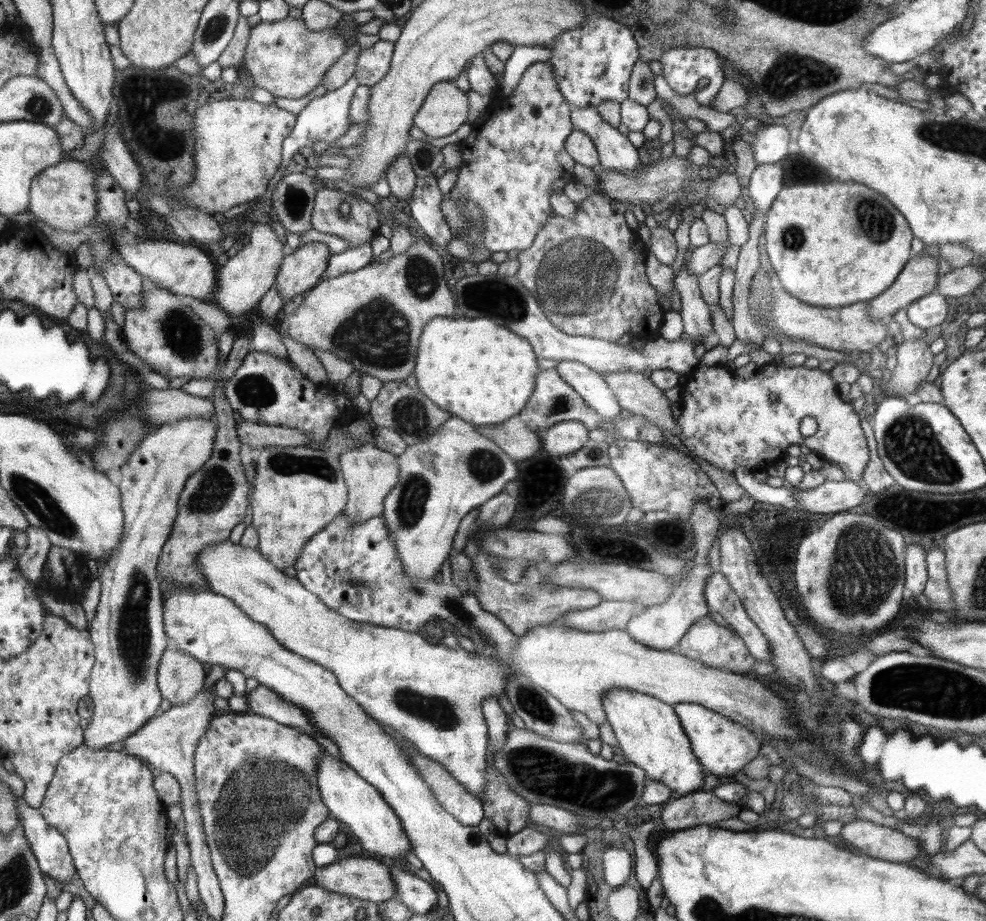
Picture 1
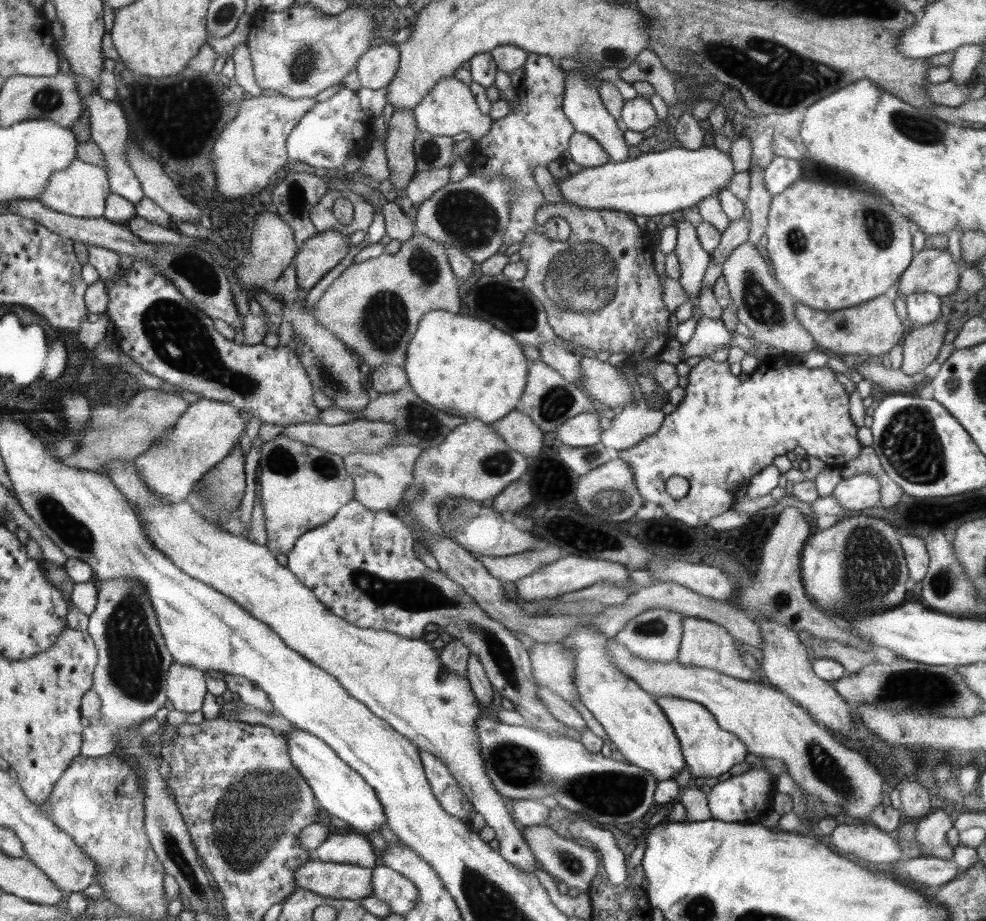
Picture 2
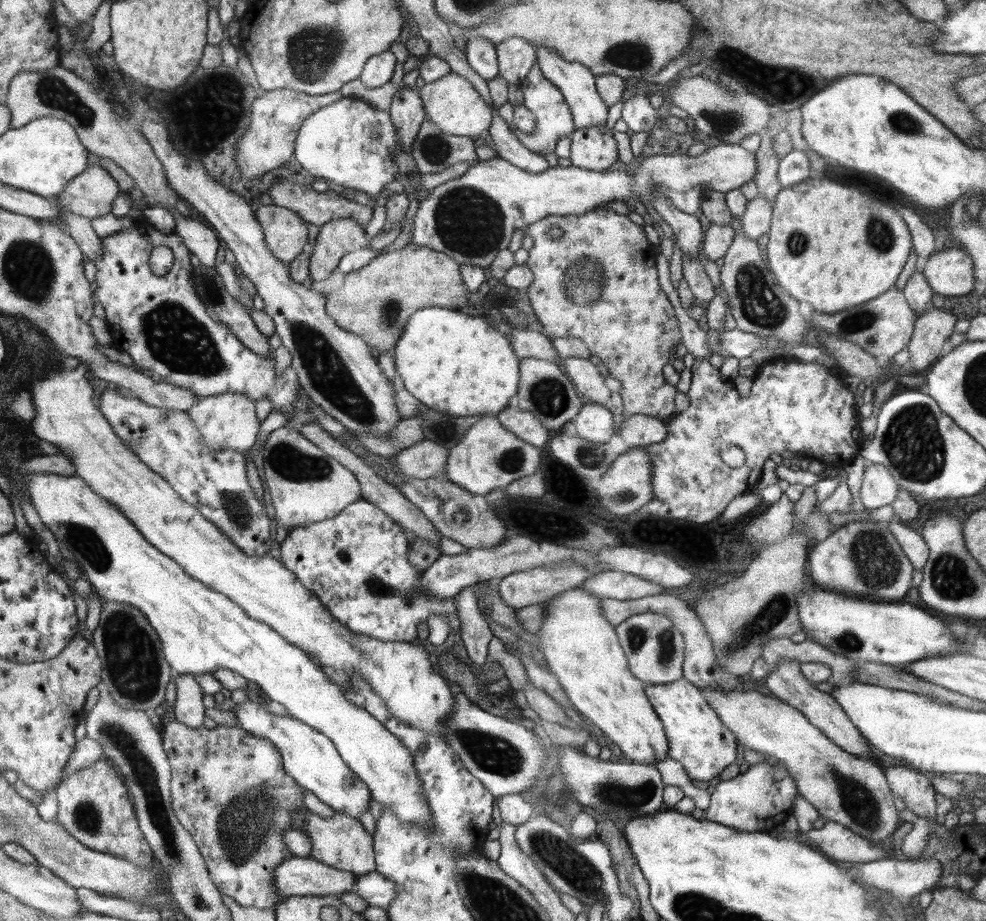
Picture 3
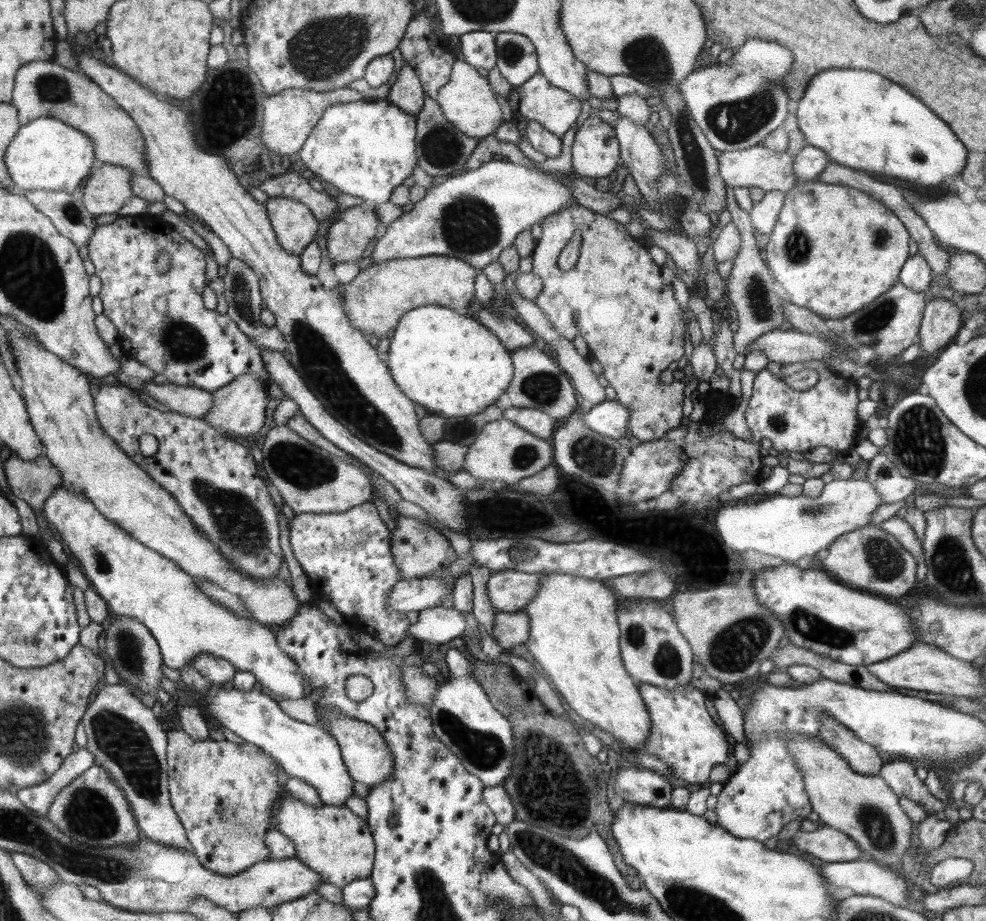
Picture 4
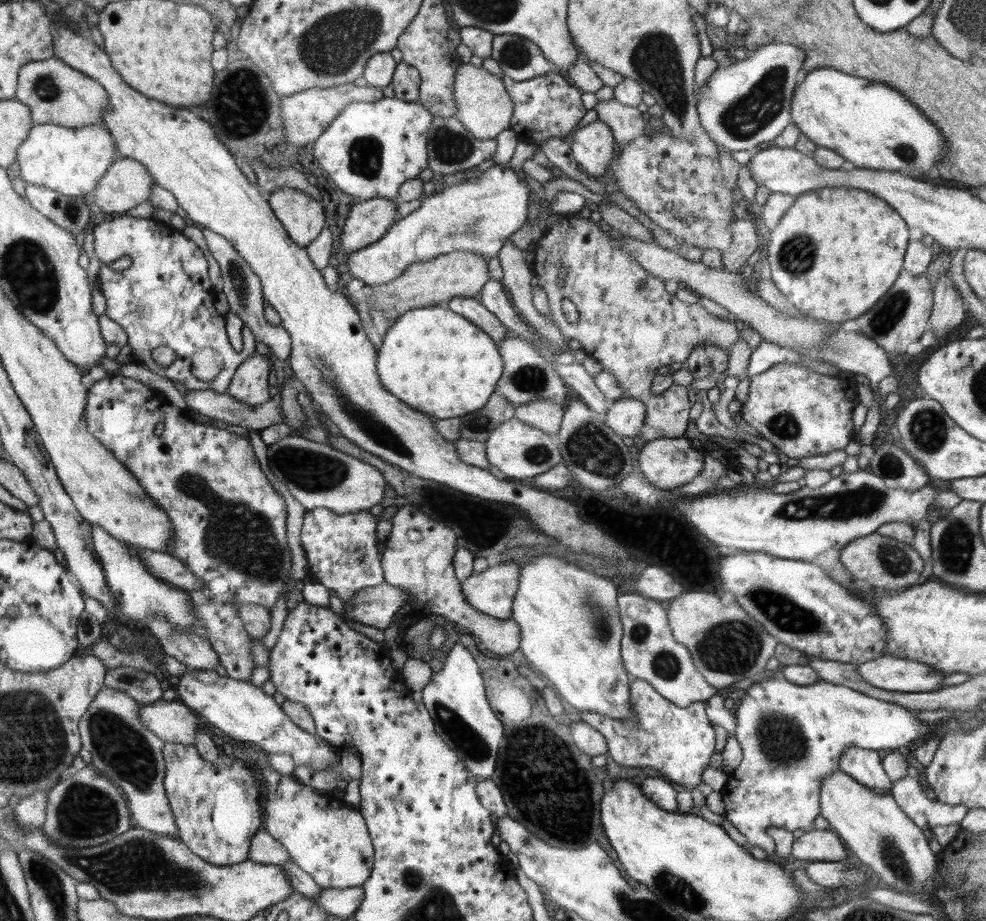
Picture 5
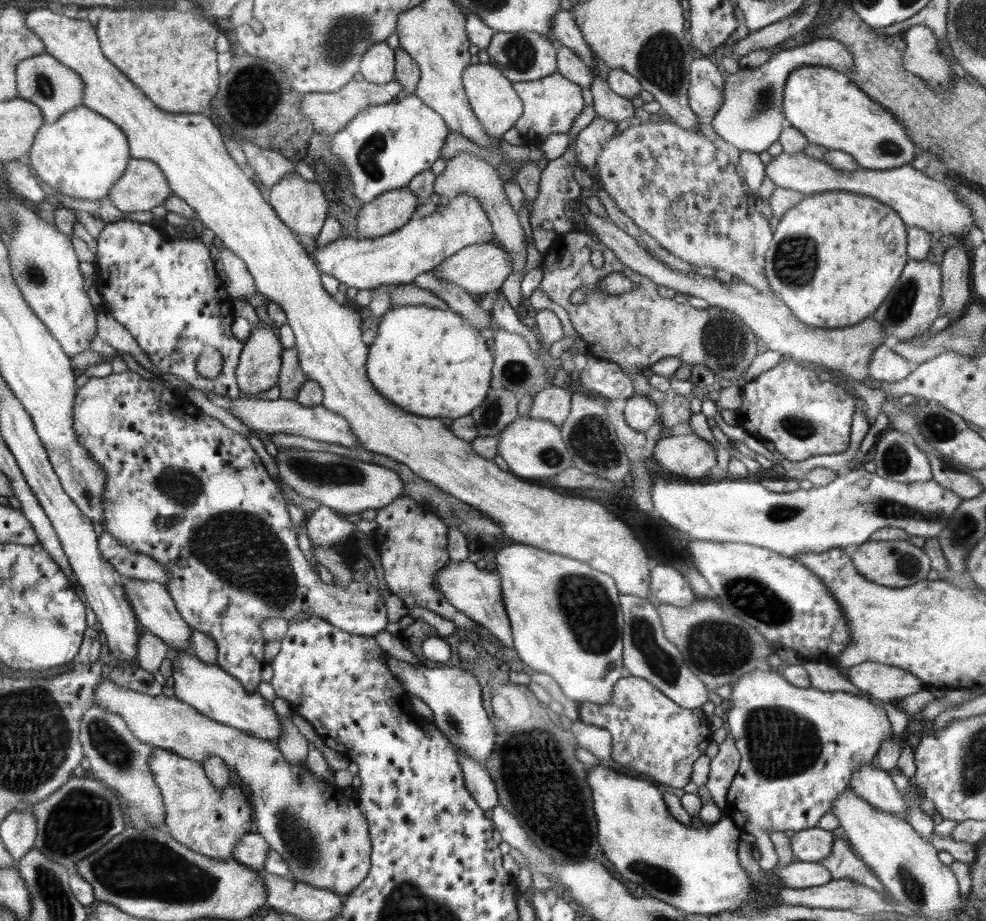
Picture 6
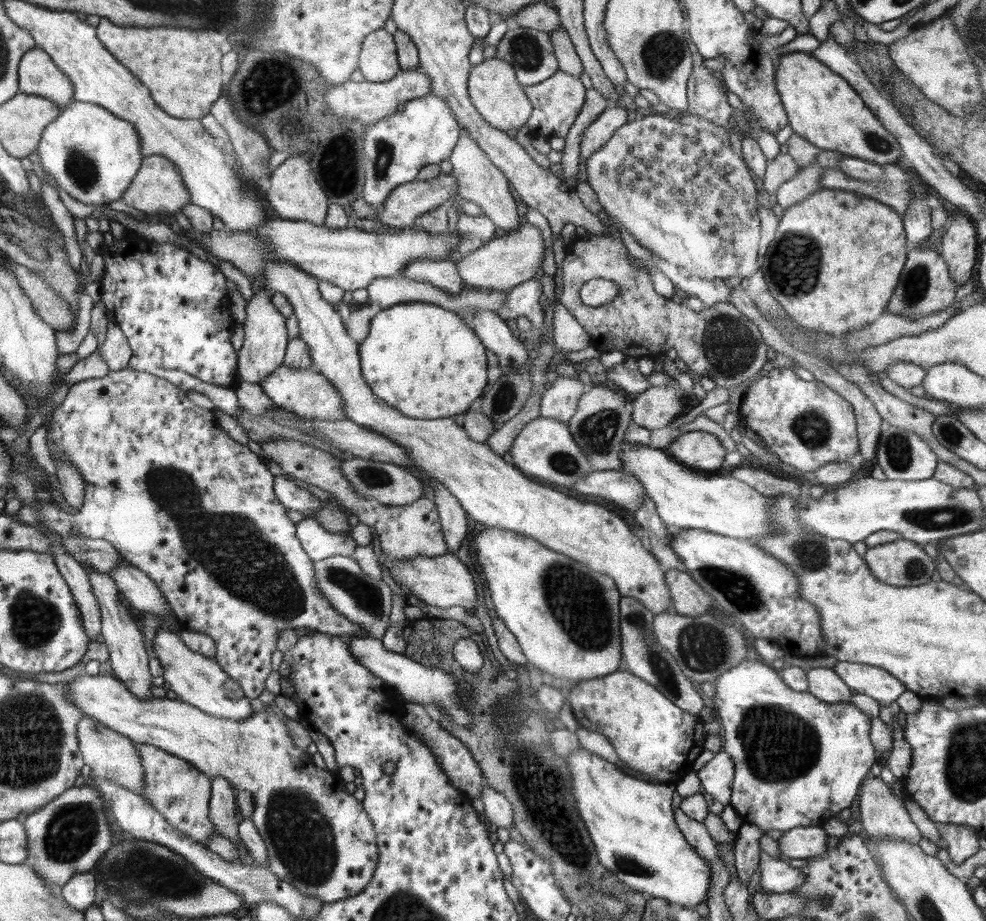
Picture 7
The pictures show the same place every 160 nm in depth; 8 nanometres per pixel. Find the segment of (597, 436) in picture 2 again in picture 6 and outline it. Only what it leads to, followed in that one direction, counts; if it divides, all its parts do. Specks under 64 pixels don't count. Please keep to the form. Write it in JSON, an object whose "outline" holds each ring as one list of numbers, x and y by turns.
{"outline":[[634,394,623,401,622,409,627,425,635,431,645,433,653,423,658,422,659,410,646,396]]}

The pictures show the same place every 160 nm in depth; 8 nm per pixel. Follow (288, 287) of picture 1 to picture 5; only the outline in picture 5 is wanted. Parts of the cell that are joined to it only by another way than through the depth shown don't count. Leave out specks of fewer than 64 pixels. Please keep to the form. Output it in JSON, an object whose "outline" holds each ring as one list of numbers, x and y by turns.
{"outline":[[387,198,360,200,351,206,341,234,343,249,351,253,377,241,396,221,397,204]]}

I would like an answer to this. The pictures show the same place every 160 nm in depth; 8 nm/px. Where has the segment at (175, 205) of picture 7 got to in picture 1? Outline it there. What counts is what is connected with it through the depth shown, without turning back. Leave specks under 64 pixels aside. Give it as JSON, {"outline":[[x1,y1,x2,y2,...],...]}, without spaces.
{"outline":[[63,158,58,164,45,168,31,182,29,208,36,216,62,232,87,232,97,215,95,172,92,167,75,159]]}

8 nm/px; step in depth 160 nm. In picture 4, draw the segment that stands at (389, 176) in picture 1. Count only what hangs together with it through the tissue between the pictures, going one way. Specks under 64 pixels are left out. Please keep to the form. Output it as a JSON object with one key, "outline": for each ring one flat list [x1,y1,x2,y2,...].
{"outline":[[406,64,397,73,396,81,390,87,388,99,404,109,404,112,416,116,423,107,425,97,420,79,416,71]]}

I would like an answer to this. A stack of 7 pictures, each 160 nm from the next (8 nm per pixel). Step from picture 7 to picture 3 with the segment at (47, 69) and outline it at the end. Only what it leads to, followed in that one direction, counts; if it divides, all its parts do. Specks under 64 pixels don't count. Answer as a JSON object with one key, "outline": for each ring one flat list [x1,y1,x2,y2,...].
{"outline":[[59,64,40,72,17,72,10,81,5,105,11,112,11,128,26,126,31,120,46,116,68,121,87,151,113,160,134,179,135,187,147,197,158,204,164,203,164,208,174,208,178,194,167,184,162,163,154,154,151,144,138,128,114,112,107,97,101,97,89,82,71,70]]}

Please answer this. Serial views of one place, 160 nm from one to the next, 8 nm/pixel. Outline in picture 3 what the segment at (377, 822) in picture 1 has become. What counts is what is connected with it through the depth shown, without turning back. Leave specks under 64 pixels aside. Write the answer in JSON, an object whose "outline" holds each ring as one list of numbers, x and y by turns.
{"outline":[[248,699,236,703,233,711,237,718,235,726,243,728,258,738,270,740,282,755,286,774,304,789,313,792,323,804,330,806,336,813,346,814,359,821,363,813,370,812,369,803,372,796,367,784,348,768,345,760,342,760,336,750,335,744,319,730,290,715,280,716,269,713,260,701]]}

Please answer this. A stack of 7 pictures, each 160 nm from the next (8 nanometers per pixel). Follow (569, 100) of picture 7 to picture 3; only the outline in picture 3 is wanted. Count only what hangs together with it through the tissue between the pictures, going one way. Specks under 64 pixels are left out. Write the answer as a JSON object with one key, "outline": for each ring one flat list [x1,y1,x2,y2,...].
{"outline":[[535,62,524,80,518,83,524,95,524,106,534,113,534,131,522,133,516,126,511,125,511,131,518,137,518,140,533,153,554,152,556,143,561,138,568,138,575,132,572,113,564,100,563,94,550,82]]}

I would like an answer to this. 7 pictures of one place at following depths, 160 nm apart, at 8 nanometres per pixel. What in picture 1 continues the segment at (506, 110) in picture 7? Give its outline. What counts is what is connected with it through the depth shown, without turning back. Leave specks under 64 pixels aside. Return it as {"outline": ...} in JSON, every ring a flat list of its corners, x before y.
{"outline":[[454,82,433,86,413,118,413,125,424,134,441,138,456,132,468,120,468,97]]}

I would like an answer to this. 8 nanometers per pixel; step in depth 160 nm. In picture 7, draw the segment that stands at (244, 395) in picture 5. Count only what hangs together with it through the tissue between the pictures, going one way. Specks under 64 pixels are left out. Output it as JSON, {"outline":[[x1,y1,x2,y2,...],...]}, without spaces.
{"outline":[[261,288,254,293,246,305,247,315,243,325,244,345,239,352,237,376,238,380,260,384,262,379,276,372,276,368,284,363,287,343,289,342,286,330,286,317,283,317,271,303,267,290]]}

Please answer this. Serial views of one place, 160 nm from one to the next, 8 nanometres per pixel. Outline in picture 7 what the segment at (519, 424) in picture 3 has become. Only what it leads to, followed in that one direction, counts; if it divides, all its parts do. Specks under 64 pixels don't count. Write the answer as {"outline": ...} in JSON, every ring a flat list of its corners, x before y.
{"outline":[[559,376,552,387,544,392,541,399,540,417,558,419,566,424,576,414,578,401,588,386,585,377]]}

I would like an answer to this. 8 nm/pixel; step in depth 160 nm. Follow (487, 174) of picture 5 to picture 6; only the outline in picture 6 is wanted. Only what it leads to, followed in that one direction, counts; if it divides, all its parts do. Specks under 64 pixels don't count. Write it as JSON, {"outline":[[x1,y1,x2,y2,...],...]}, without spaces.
{"outline":[[461,192,458,196,450,199,448,205,437,205,437,209,428,216,422,218,411,219,398,230,379,237,338,237,331,243,325,244,323,247,314,249,314,239,305,241,306,249,316,261,318,270,321,273,332,275,338,279,341,284,346,284,350,288,358,289,375,289,384,285,404,285,414,282,416,276,423,272,432,271,444,259,450,258,459,249,475,245,492,243,495,232,493,226,488,220,487,212,483,211,481,204,475,196,464,194]]}

